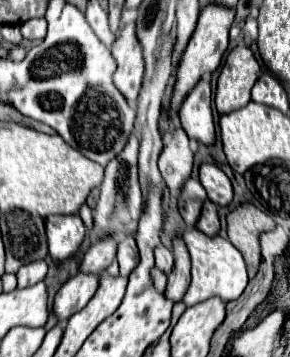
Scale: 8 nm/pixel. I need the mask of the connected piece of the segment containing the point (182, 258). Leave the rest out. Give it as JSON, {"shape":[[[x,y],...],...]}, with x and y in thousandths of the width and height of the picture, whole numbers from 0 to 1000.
{"shape":[[[621,667],[600,672],[600,728],[607,728],[607,745],[579,768],[579,796],[572,796],[572,812],[566,812],[566,835],[593,840],[607,852],[634,835],[634,824],[655,801],[655,717],[648,717],[641,683]]]}

